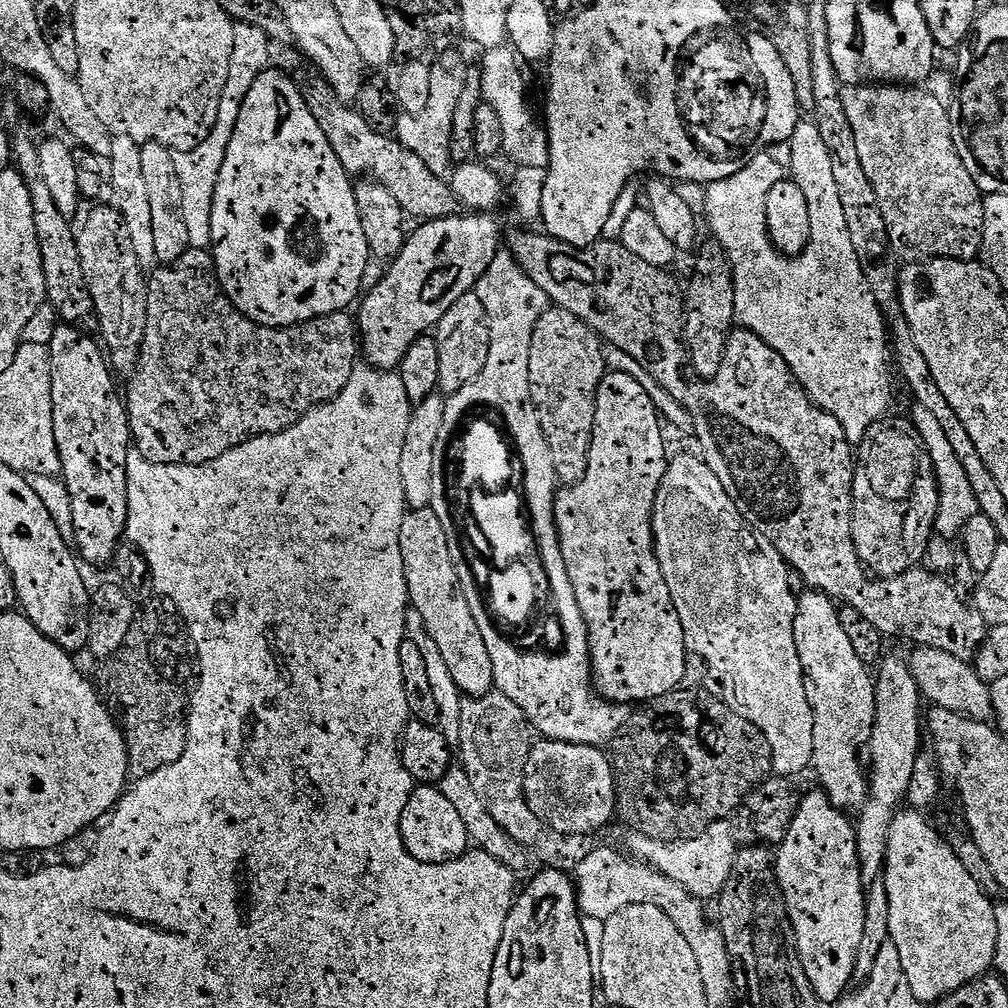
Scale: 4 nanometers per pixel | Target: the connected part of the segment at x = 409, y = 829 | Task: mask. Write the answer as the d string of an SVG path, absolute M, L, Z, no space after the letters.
M436 786L413 787L410 802L406 802L406 810L402 810L400 829L406 850L423 864L451 864L470 848L462 817L447 800L446 794L442 794Z

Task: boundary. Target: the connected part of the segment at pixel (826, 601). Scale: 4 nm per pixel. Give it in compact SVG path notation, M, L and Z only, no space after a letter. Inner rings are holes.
M801 591L796 602L794 642L804 671L806 698L814 714L811 767L814 775L828 785L833 806L852 814L868 801L870 780L865 765L860 765L860 751L865 751L871 741L876 721L876 680L873 673L868 673L869 665L854 650L854 639L840 621L839 610L837 601L826 593Z

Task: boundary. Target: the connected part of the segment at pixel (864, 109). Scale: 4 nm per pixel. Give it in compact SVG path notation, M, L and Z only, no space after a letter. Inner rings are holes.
M848 86L843 90L843 111L851 114L856 125L854 142L858 142L858 158L862 158L862 168L874 186L874 194L878 194L888 233L896 238L892 242L893 253L900 258L905 256L903 259L908 262L976 260L984 246L985 193L972 177L973 169L958 143L957 133L952 133L952 120L943 102L923 92L925 89L920 86ZM903 232L908 232L909 240L900 240Z

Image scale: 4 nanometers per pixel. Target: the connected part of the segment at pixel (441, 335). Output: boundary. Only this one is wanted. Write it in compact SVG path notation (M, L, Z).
M473 290L458 298L440 319L434 335L439 346L439 391L449 396L469 385L485 368L486 358L489 357L492 335L486 306L480 296Z

